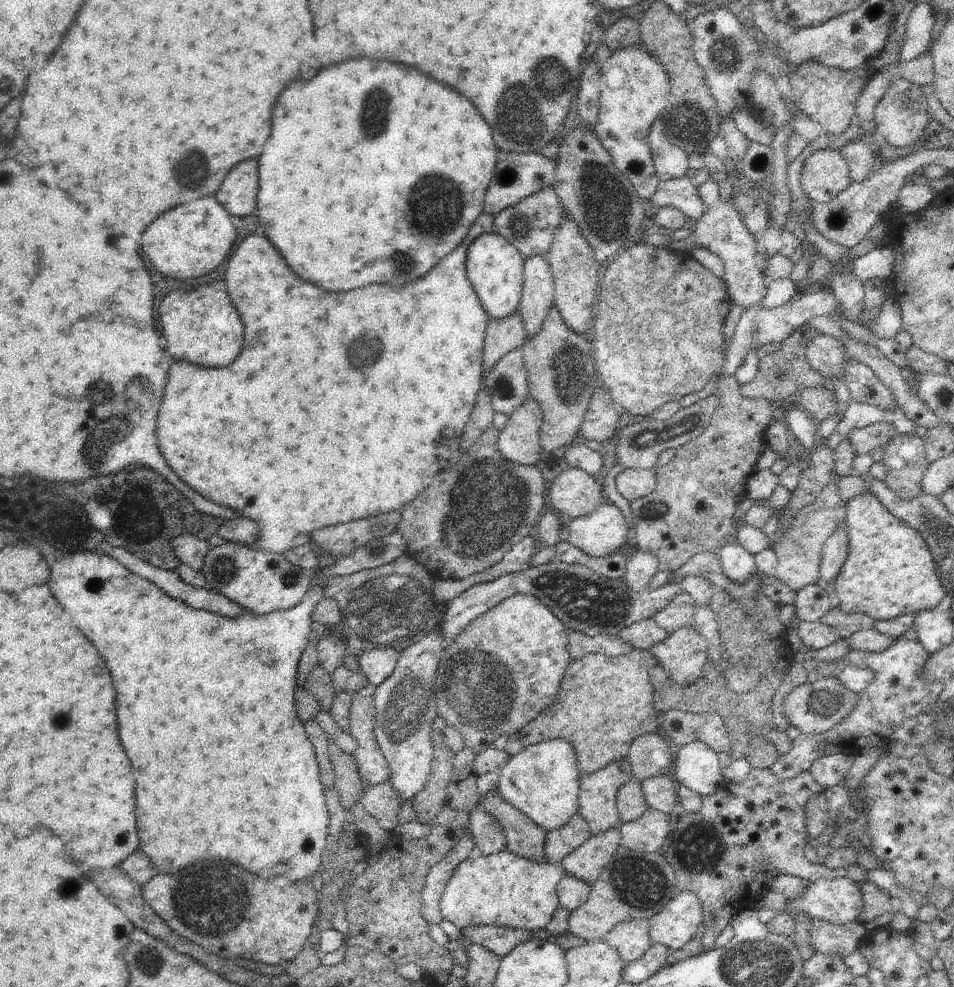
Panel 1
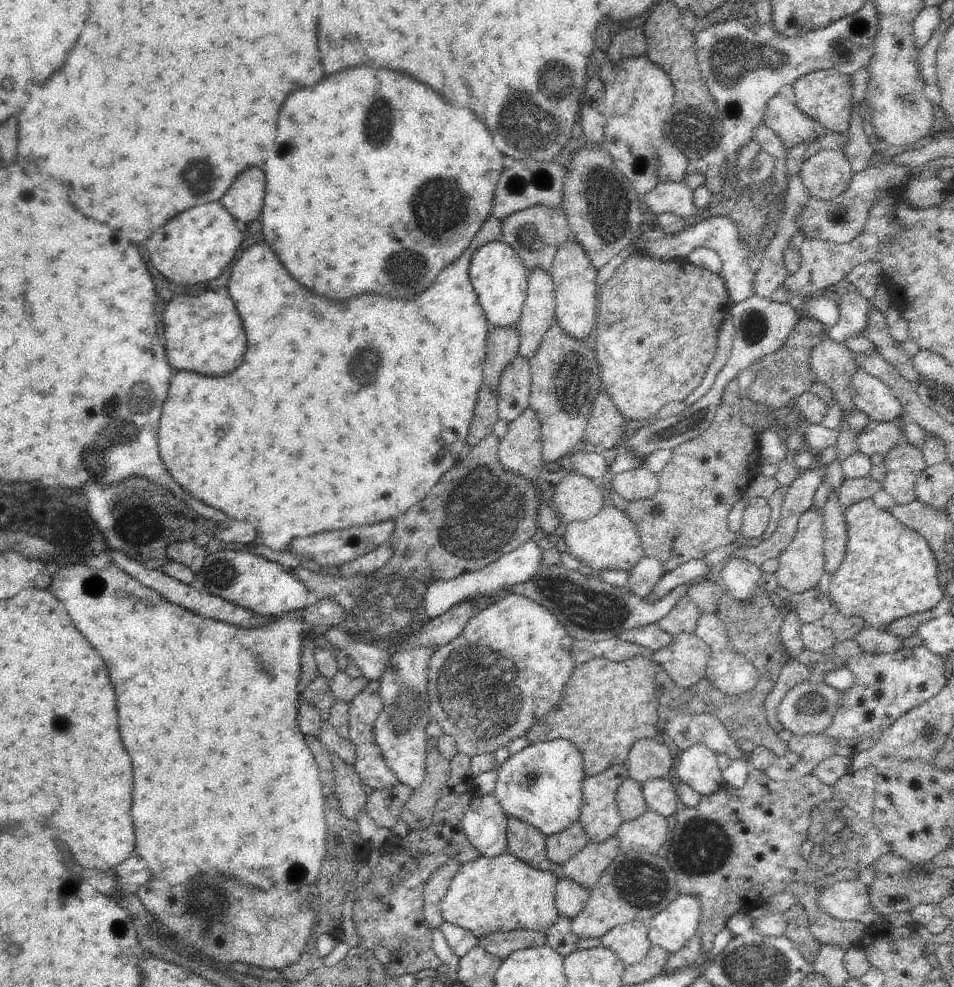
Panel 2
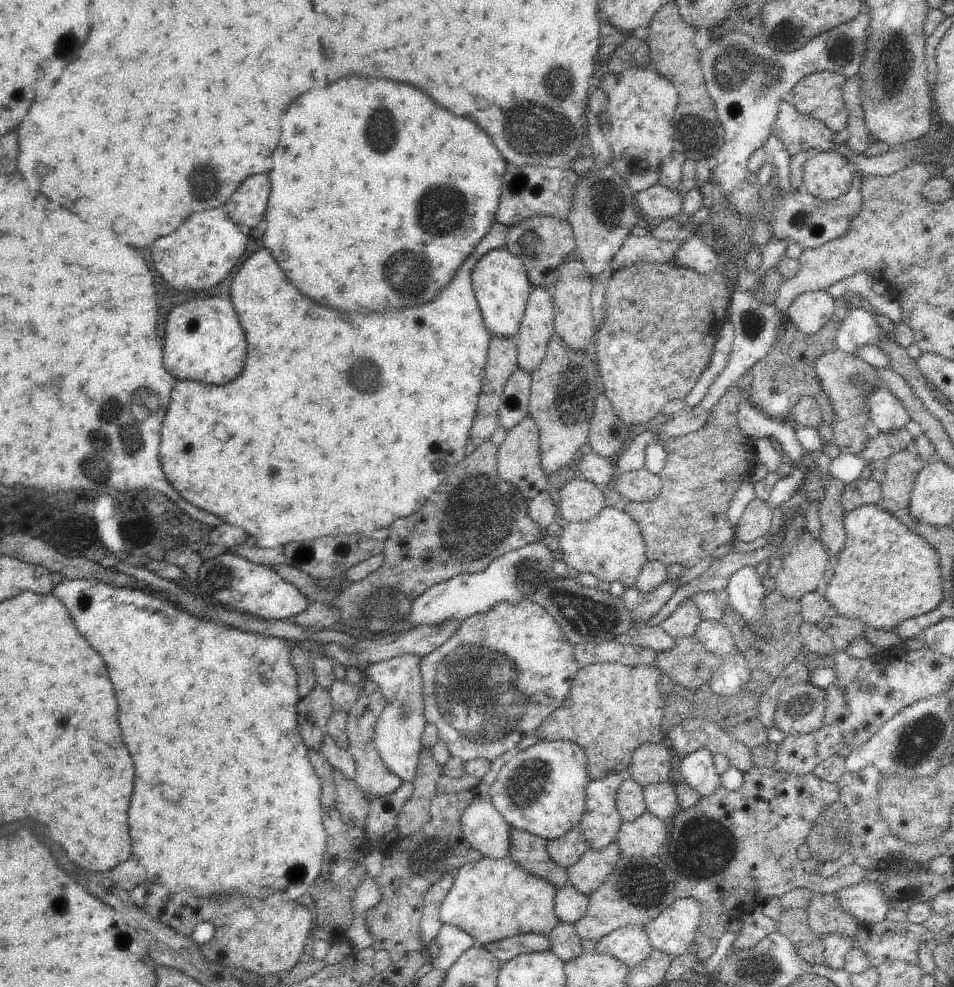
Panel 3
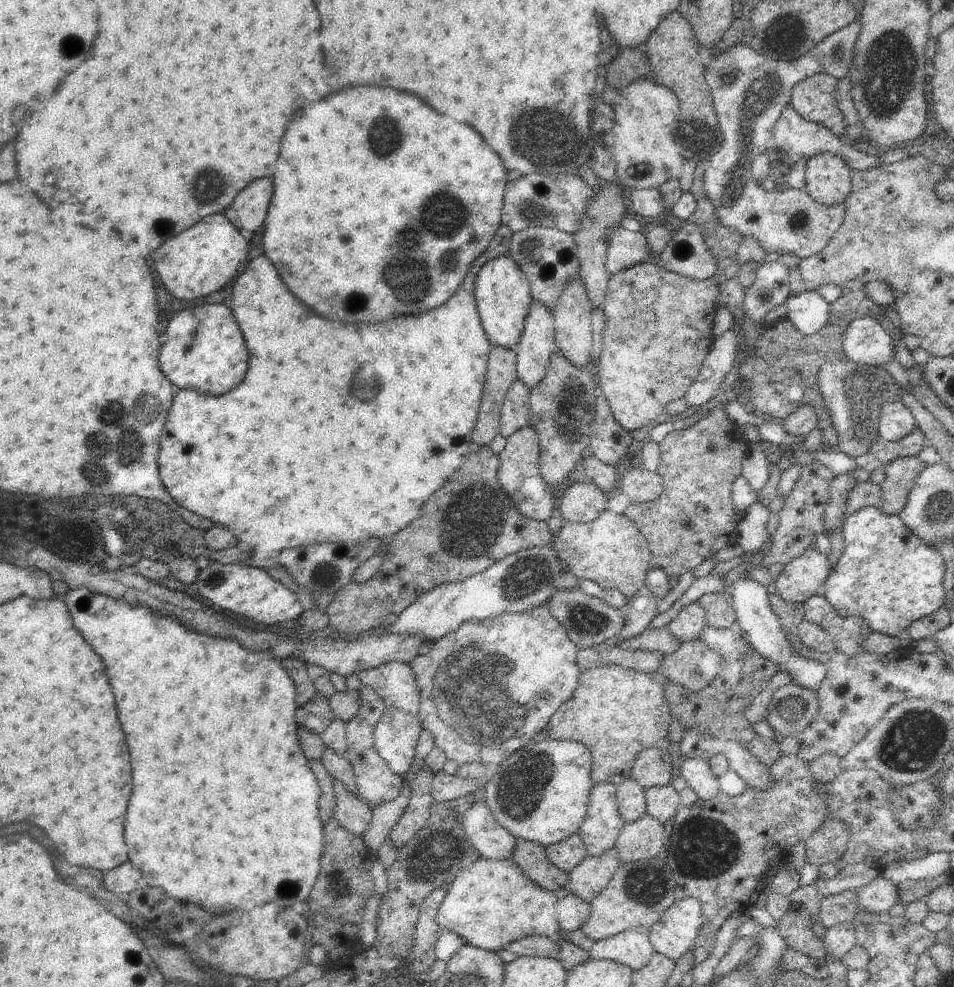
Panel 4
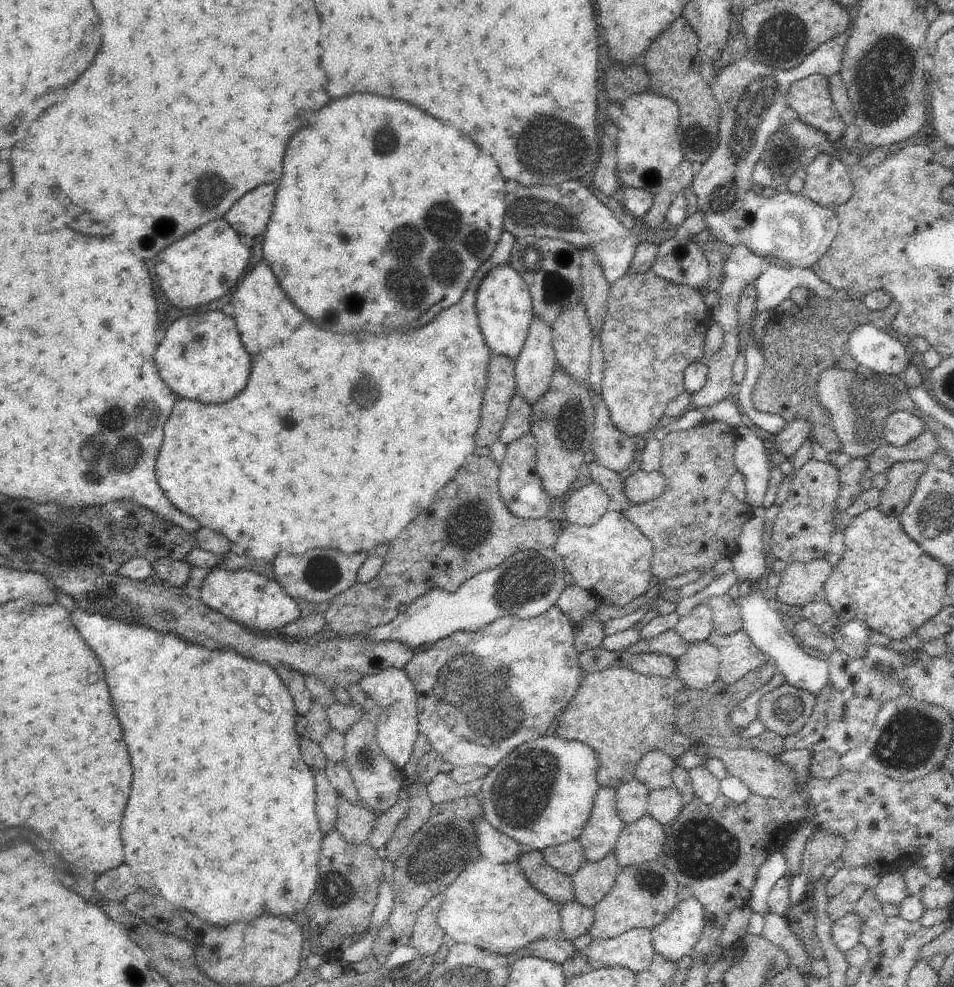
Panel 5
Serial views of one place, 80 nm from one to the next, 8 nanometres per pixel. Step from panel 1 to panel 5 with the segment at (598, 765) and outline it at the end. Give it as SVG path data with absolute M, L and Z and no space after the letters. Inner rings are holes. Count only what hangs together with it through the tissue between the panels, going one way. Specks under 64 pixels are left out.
M624 667L589 673L551 732L592 746L600 756L600 786L618 790L634 778L637 764L647 752L666 753L668 745L674 744L669 740L679 730L675 724L675 700L684 687L678 678L651 677Z

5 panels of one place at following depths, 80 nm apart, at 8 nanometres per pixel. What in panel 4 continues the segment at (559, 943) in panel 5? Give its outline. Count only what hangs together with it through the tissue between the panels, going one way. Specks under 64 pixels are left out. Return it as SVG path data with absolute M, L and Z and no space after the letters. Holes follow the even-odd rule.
M543 935L526 936L522 940L512 942L508 948L498 950L500 960L505 964L513 962L522 956L540 956L547 958L558 959L560 956L560 944L555 941L555 938L544 937Z

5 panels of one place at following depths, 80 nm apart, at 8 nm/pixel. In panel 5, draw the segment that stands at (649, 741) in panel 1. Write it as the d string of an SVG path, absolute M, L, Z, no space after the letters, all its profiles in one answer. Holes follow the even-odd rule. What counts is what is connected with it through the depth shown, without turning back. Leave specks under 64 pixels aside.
M664 751L647 752L637 764L635 776L649 791L673 784L675 761Z

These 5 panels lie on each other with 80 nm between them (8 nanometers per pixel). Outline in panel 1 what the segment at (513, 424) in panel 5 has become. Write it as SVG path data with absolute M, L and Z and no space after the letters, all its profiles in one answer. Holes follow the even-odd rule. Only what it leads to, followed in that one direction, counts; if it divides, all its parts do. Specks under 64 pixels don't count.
M521 348L512 349L496 363L496 366L487 377L484 376L483 384L491 394L493 409L508 416L514 413L515 410L518 410L529 396L527 378L528 371L525 367L525 358Z

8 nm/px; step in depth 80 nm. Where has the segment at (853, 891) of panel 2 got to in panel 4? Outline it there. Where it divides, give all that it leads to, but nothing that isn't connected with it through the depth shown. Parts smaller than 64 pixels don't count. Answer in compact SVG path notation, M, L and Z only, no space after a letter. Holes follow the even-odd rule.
M878 877L867 887L859 889L858 894L859 910L867 913L888 914L890 908L896 905L900 898L900 889L893 881Z

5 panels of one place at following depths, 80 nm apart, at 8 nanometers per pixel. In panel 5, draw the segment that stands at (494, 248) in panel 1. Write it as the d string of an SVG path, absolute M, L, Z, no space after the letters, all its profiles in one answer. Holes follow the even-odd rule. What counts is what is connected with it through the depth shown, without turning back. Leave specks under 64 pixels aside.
M509 264L497 266L480 283L475 307L485 343L492 356L504 355L516 362L535 316L531 292L526 281Z

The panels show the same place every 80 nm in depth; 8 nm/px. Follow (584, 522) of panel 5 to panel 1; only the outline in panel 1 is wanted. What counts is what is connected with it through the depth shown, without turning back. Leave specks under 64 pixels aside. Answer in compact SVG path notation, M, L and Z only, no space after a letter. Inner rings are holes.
M570 467L547 485L548 508L571 520L592 514L604 501L603 487L586 471Z

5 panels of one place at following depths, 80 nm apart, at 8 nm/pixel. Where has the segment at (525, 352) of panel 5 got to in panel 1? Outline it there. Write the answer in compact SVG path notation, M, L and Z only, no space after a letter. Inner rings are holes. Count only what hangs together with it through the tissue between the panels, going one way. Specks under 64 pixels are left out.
M534 255L525 260L524 284L519 304L525 340L533 339L544 326L555 304L555 284L547 256Z

